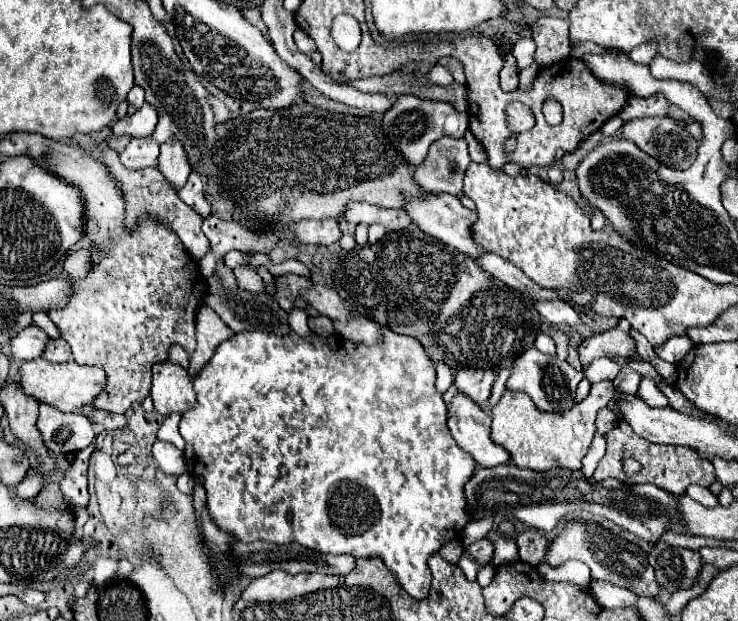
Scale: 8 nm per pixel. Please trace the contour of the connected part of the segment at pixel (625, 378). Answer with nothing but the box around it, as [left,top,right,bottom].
[611,356,641,394]

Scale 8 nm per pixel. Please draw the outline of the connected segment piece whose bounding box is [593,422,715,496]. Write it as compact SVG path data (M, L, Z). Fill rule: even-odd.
M619 422L611 432L605 434L605 440L607 440L607 454L601 458L601 462L599 462L599 466L597 466L595 474L593 474L593 480L597 480L597 482L601 482L601 480L605 480L605 478L617 478L617 480L631 482L631 484L645 484L645 482L649 482L649 484L655 484L655 486L667 490L667 492L673 494L673 496L681 496L681 494L685 494L685 490L689 488L689 484L699 484L699 486L705 486L705 488L707 488L707 486L711 486L713 480L715 480L713 464L711 464L709 460L703 460L695 450L689 450L689 448L685 448L685 446L651 444L651 442L647 442L645 438L637 436L627 422ZM623 458L635 458L637 462L643 464L643 470L641 470L637 476L631 476L631 478L625 476L625 472L623 472L623 468L621 468L621 460L623 460Z

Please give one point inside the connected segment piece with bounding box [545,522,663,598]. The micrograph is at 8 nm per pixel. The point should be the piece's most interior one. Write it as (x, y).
(610, 558)

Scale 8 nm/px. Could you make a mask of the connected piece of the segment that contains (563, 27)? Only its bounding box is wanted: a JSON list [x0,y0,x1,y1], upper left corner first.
[529,16,571,66]

